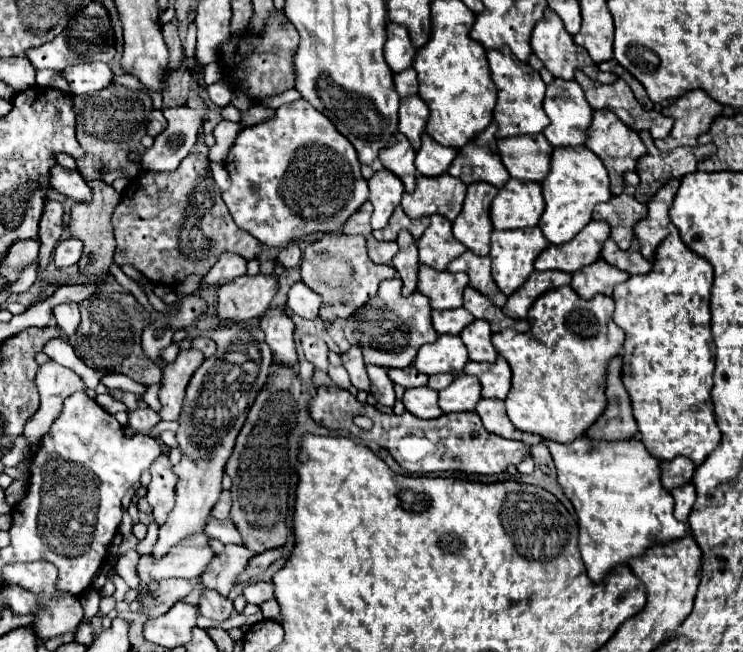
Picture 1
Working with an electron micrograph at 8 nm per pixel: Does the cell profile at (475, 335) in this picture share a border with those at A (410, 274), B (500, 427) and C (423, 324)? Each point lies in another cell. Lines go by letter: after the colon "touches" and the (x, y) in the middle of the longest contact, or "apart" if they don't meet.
A: apart
B: apart
C: apart

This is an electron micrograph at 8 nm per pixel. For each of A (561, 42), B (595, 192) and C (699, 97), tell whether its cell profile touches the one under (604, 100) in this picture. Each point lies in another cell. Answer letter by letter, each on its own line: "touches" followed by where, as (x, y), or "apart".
A: touches (592, 78)
B: apart
C: touches (672, 124)

